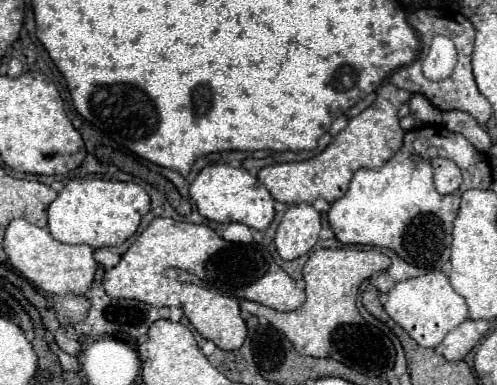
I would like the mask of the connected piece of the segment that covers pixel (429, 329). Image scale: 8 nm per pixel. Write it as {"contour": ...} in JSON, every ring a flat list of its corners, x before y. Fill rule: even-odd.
{"contour":[[428,271,426,275,396,283,388,291,384,309,420,347,436,347,454,327,468,319,468,305,464,297,452,289,442,271]]}

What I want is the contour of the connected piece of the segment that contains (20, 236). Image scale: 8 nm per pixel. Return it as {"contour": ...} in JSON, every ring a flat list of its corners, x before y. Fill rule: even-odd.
{"contour":[[14,219,3,241,3,250,8,255,8,263,28,282,46,293,56,295,84,295,94,281,97,263,94,261,94,249,88,245,66,245,56,241,48,229,36,227,26,219]]}

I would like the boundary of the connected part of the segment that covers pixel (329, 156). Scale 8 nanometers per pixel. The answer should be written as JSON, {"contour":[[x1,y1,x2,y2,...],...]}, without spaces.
{"contour":[[386,83,376,91,376,95,376,101,360,115,352,117,346,129,342,129,320,155,308,161,264,167,258,171,258,181,276,201,282,203,314,203,318,197,324,197,328,203,340,199,348,191,348,183,354,171,362,167,380,169,402,147,404,129,398,123,398,109,402,103,410,101,412,93]]}

